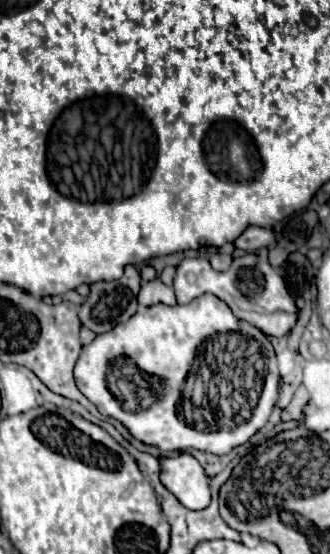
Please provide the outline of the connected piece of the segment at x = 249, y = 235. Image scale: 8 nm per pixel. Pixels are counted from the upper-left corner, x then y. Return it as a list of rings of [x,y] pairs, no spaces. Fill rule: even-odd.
[[[247,228],[237,240],[235,246],[245,250],[245,252],[253,252],[259,248],[271,248],[275,246],[275,232],[271,228]]]

